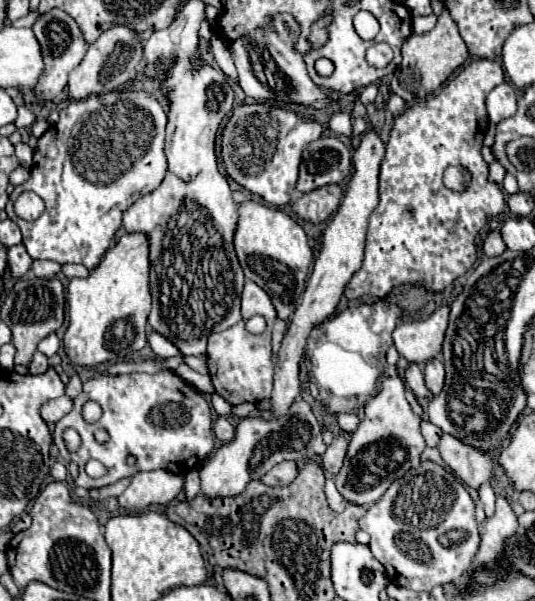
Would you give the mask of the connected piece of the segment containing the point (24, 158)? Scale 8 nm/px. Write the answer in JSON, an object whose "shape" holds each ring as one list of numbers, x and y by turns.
{"shape":[[18,143,16,145,16,157,18,157,22,167,30,167,32,165,32,147,28,143]]}

